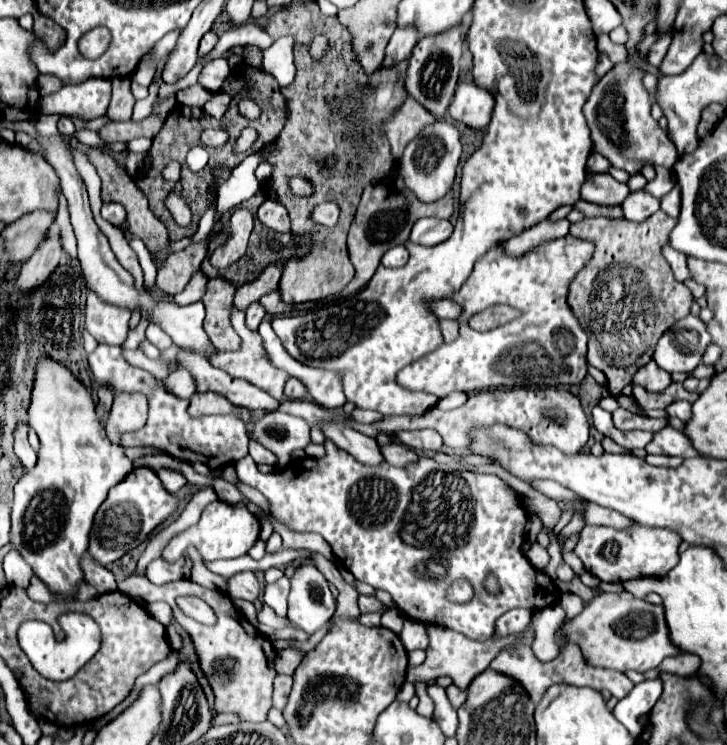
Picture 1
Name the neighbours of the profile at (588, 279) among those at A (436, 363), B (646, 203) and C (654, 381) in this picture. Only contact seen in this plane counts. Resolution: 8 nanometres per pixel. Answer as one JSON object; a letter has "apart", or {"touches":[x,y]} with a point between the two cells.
{"A":{"touches":[569,289]},"B":{"touches":[640,221]},"C":{"touches":[644,387]}}

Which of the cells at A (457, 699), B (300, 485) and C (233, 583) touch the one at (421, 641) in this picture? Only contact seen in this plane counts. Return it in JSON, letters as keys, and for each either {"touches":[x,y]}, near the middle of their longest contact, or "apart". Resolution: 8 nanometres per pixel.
{"A":"apart","B":{"touches":[416,620]},"C":"apart"}

